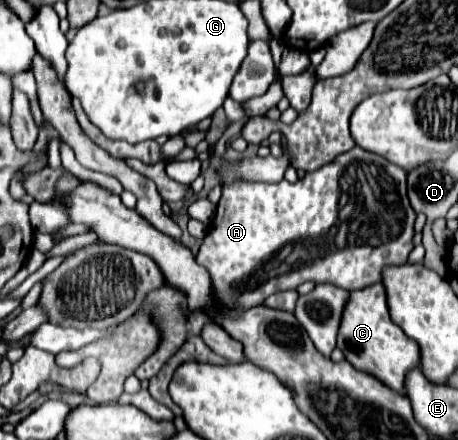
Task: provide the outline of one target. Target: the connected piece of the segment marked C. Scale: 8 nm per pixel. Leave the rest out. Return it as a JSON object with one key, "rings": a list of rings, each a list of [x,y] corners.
{"rings":[[[383,284],[365,286],[361,290],[349,292],[349,300],[345,304],[339,334],[337,334],[337,348],[343,350],[345,358],[357,368],[375,378],[379,378],[385,386],[395,392],[403,392],[405,374],[419,366],[419,346],[415,340],[407,338],[399,326],[395,326],[389,318],[385,288]]]}

